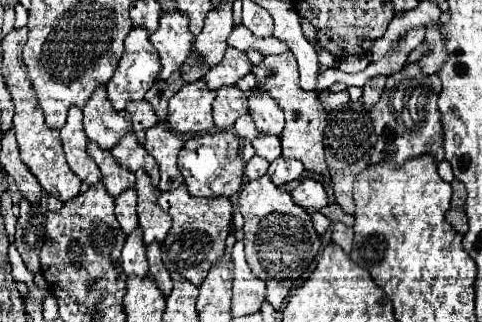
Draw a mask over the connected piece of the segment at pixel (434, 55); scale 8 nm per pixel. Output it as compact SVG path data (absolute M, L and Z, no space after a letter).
M431 24L431 26L427 28L427 38L423 40L423 44L429 46L429 52L427 52L423 58L417 60L417 64L419 64L421 70L423 70L423 74L427 74L427 76L435 74L437 68L445 62L447 50L443 50L445 46L443 46L443 42L441 42L439 36L441 36L441 32L439 32L437 24Z

